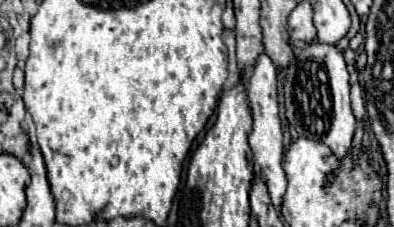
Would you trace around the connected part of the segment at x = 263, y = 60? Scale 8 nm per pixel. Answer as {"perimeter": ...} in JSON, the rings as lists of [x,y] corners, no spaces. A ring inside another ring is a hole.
{"perimeter":[[[261,53],[253,65],[253,71],[247,81],[247,95],[249,103],[253,109],[253,129],[249,133],[249,145],[253,151],[253,165],[255,165],[255,175],[267,185],[271,201],[275,207],[281,205],[281,197],[285,195],[287,189],[287,179],[283,171],[283,131],[281,131],[281,121],[279,121],[279,103],[277,103],[277,71],[273,61]]]}

